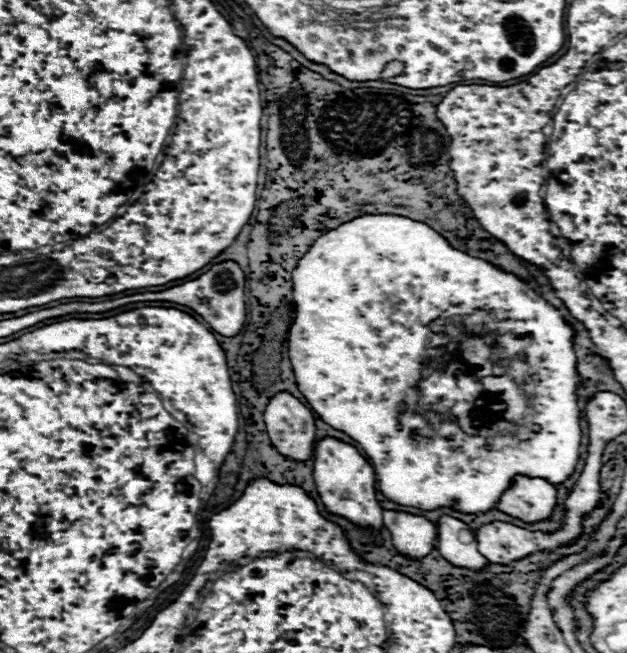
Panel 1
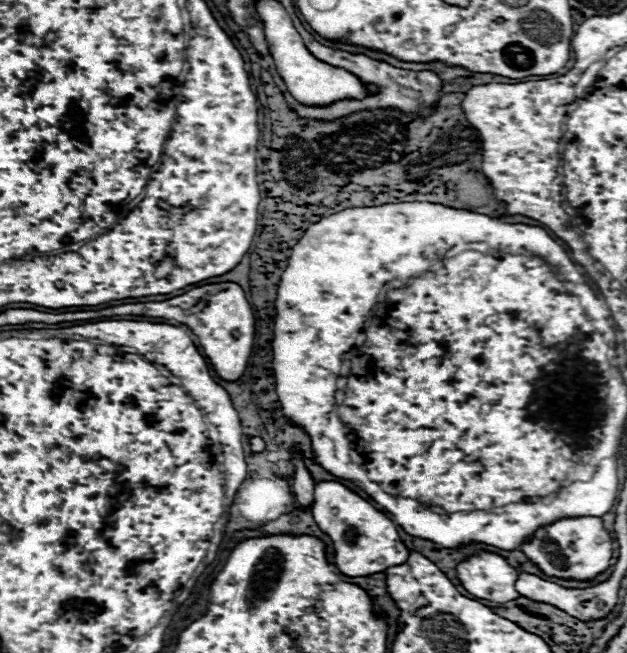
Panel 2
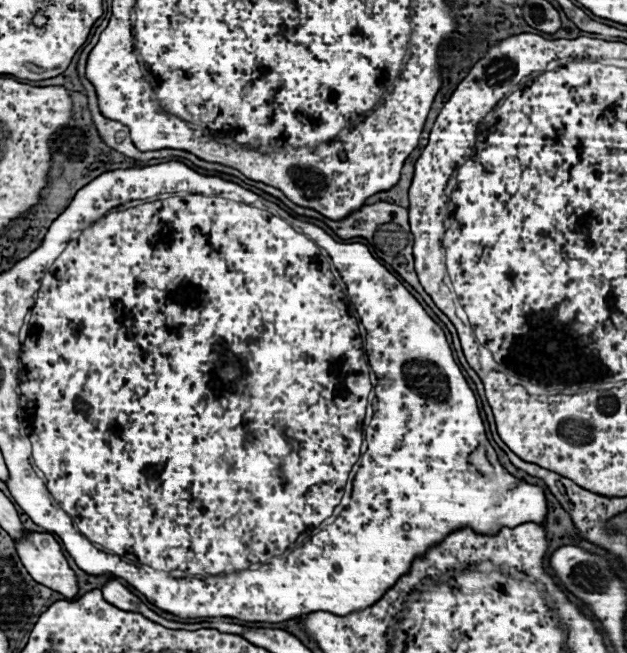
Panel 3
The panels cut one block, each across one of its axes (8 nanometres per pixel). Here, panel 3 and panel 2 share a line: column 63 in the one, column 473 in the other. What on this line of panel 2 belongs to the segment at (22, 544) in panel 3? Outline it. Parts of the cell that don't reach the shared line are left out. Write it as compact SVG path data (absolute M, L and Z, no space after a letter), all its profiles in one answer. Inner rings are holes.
M482 548L464 558L456 566L456 574L462 586L476 598L508 602L520 596L514 588L516 570L506 562L506 558Z

